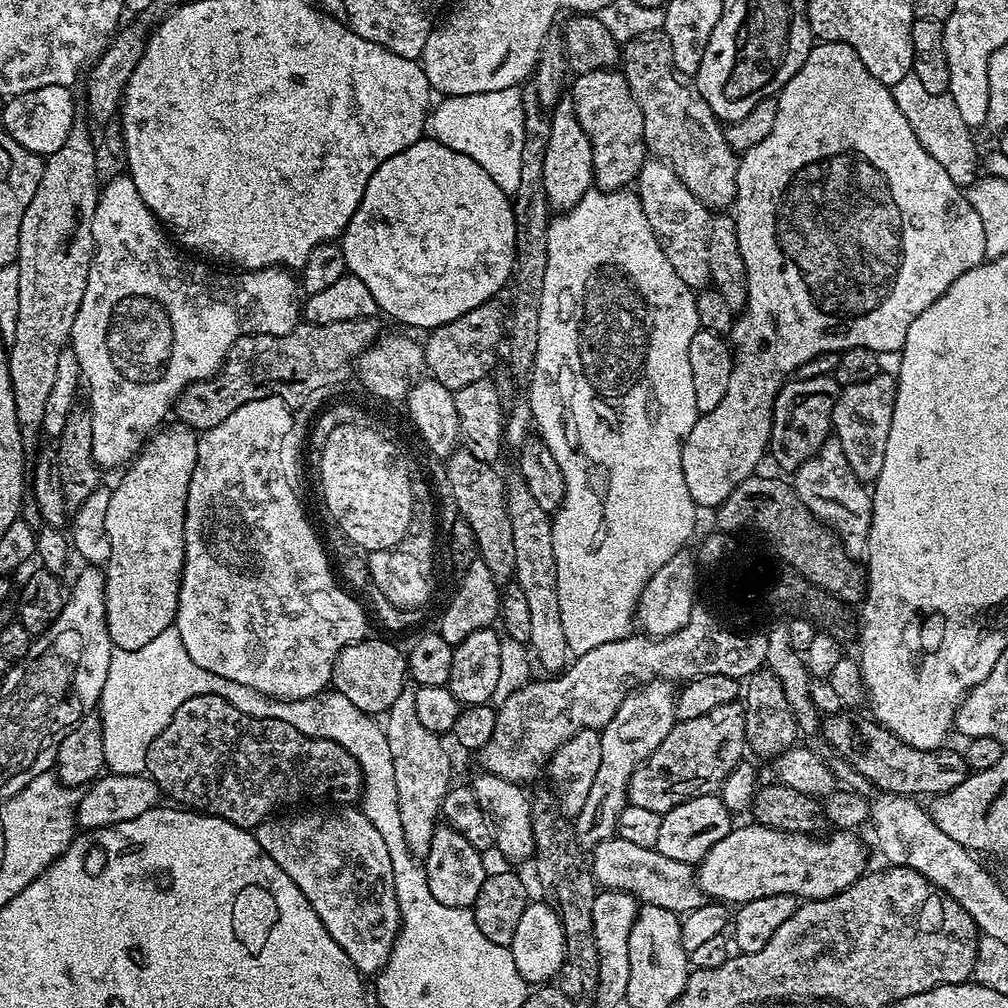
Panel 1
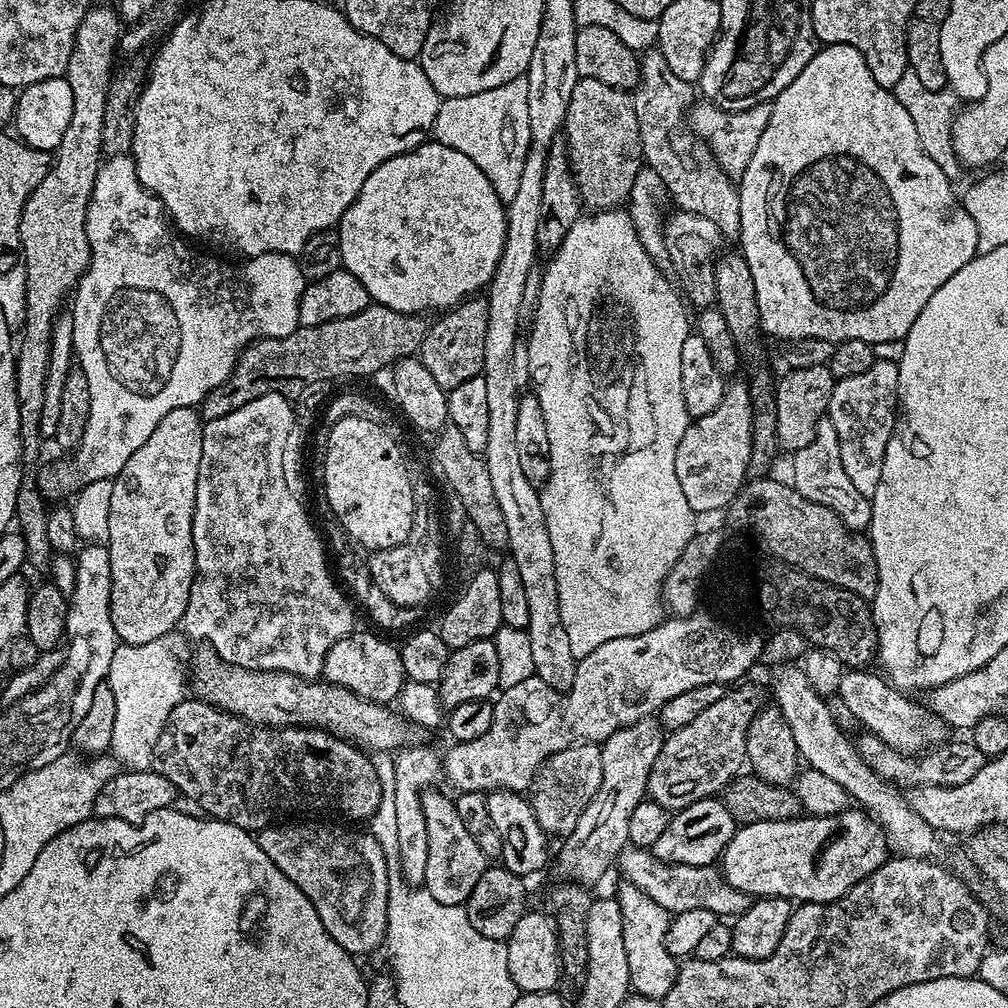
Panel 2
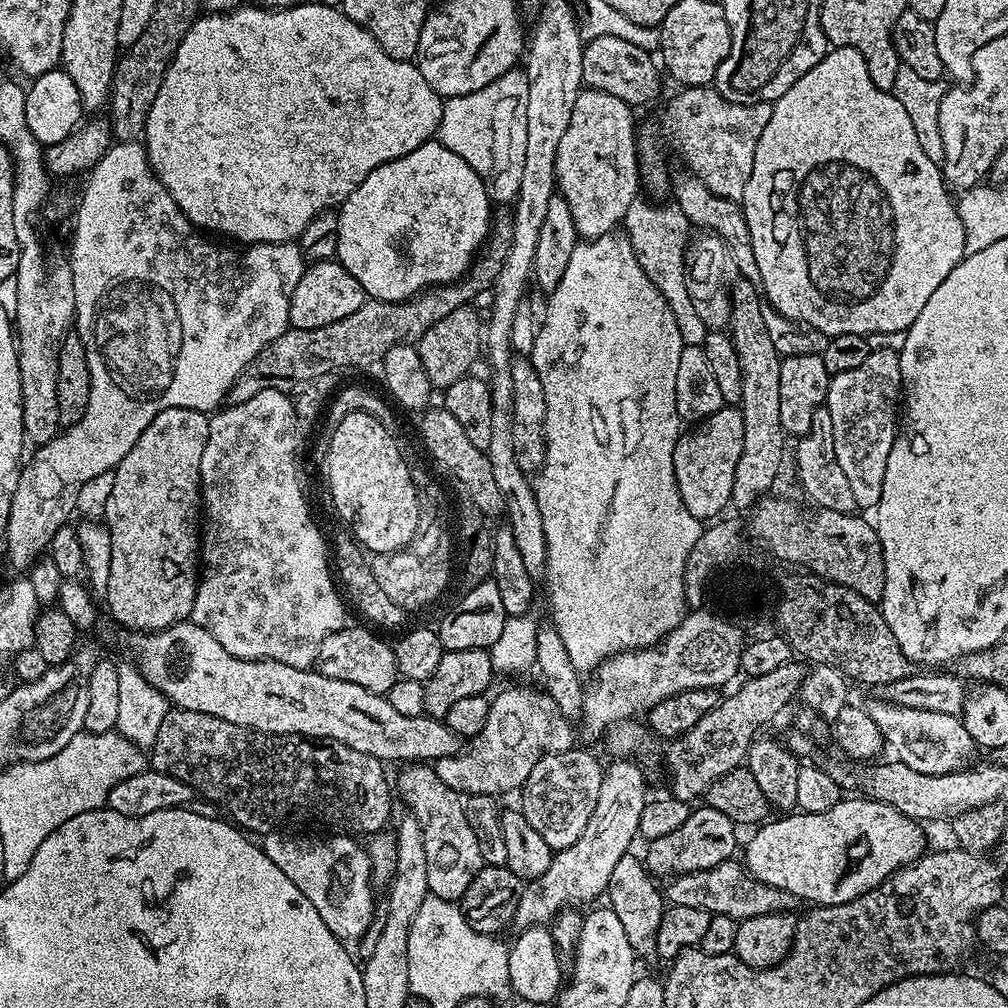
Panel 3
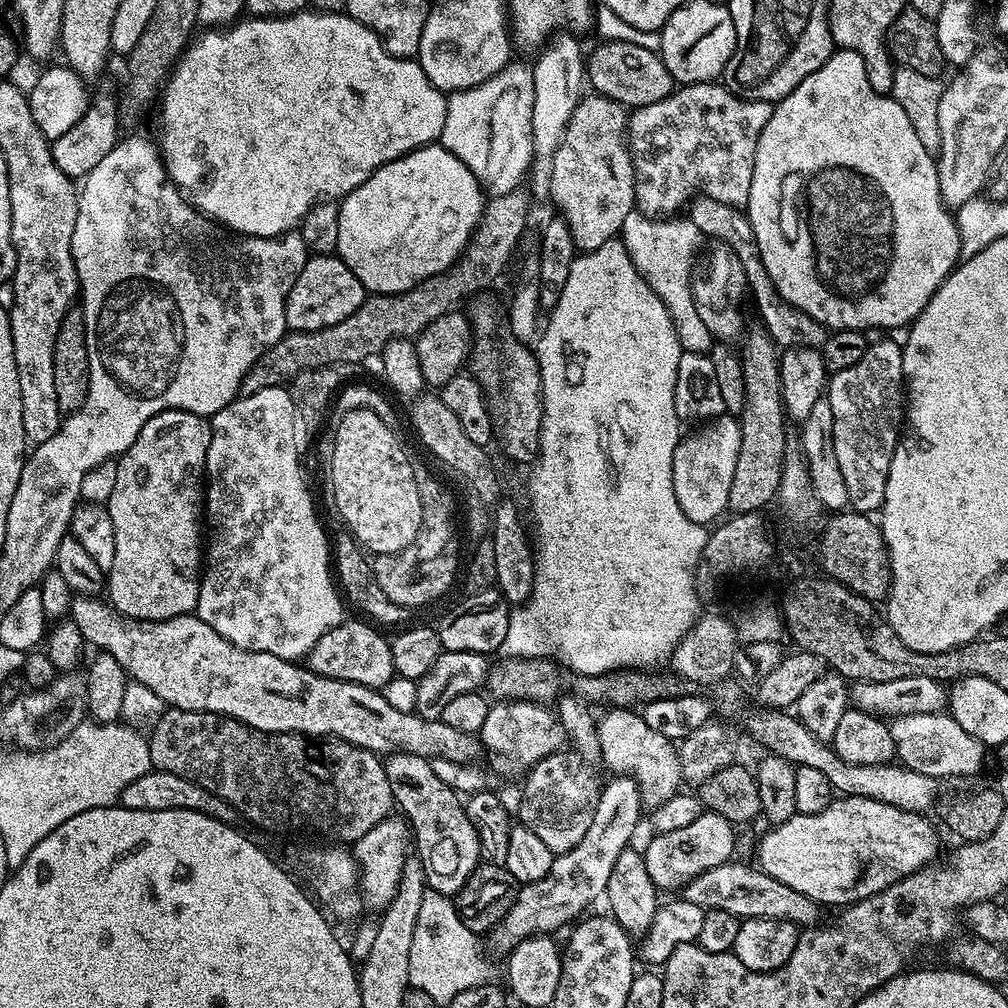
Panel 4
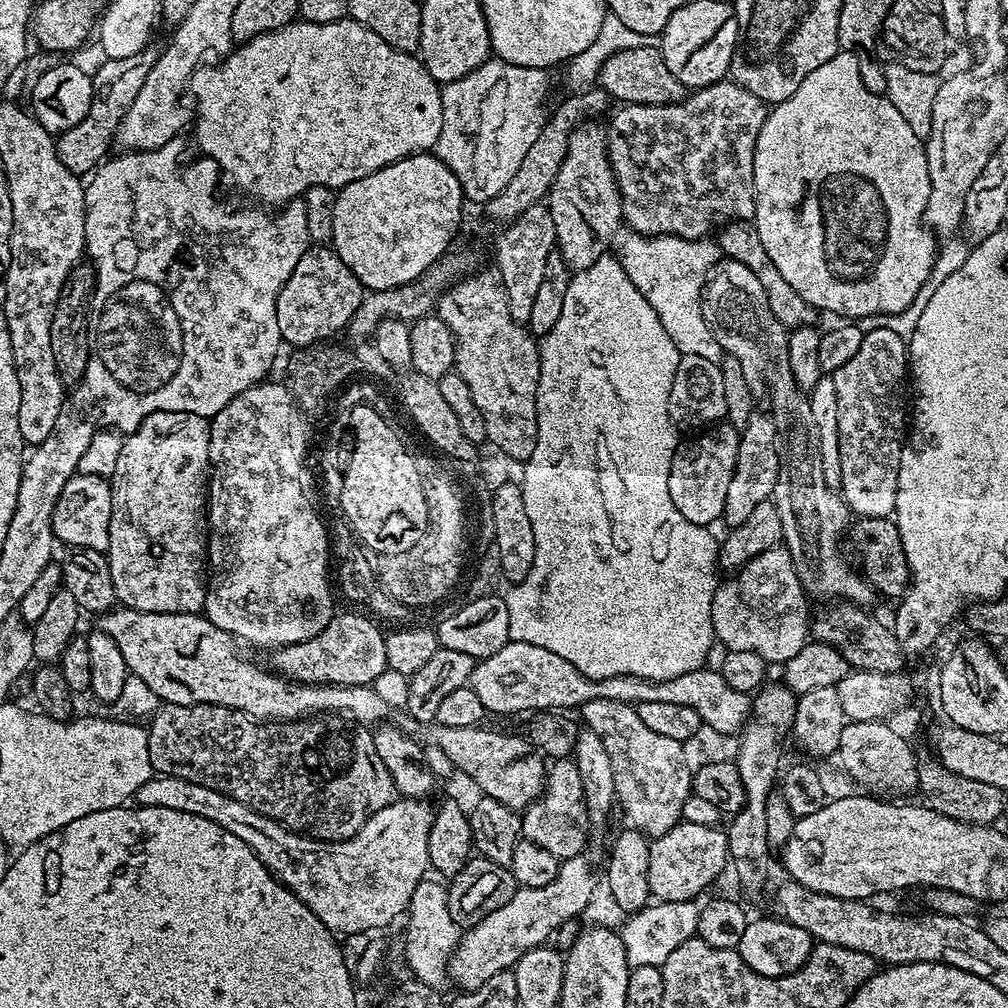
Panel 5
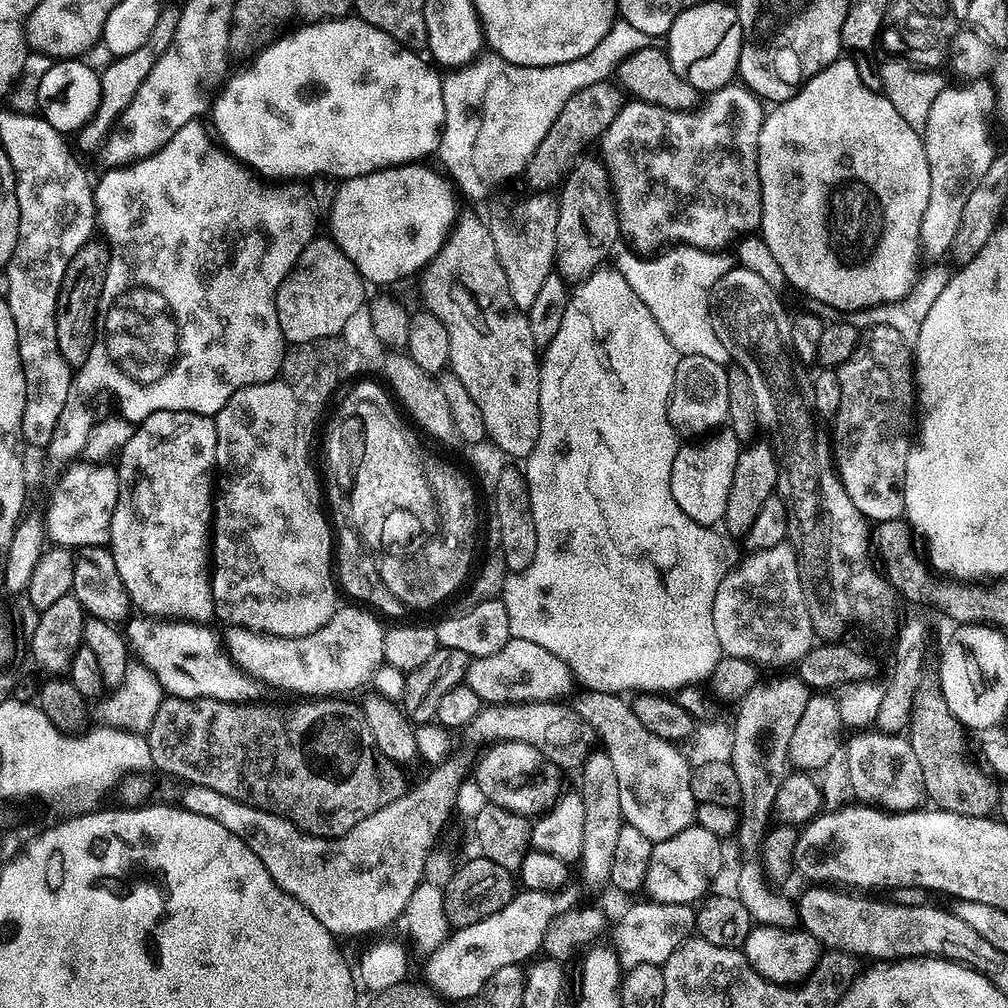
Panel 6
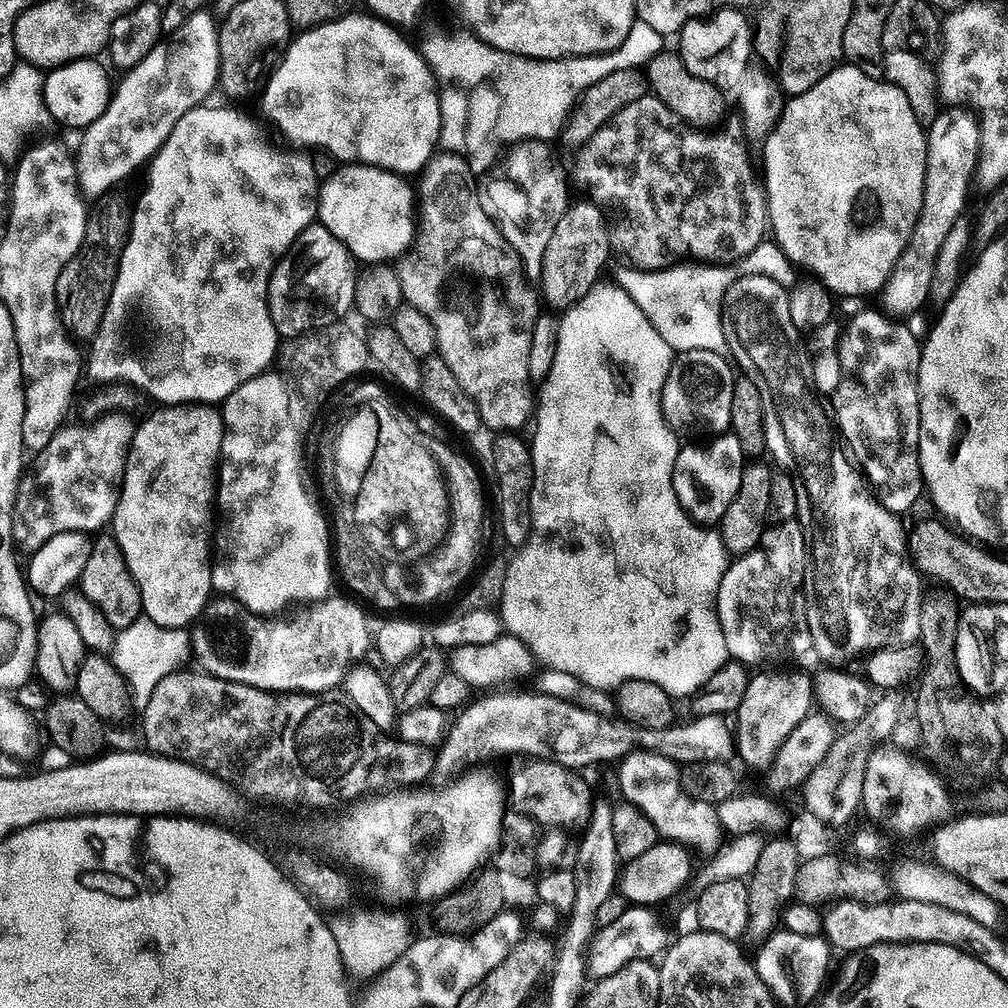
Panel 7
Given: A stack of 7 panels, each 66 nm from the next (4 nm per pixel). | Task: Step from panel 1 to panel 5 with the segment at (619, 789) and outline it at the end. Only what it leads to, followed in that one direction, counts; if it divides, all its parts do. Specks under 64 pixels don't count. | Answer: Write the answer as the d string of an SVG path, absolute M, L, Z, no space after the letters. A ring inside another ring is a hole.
M581 854L563 861L554 882L550 882L546 886L538 886L537 888L517 887L514 898L510 898L510 902L506 902L506 906L498 906L498 910L494 910L494 914L486 914L486 918L482 918L482 922L478 922L472 928L467 929L461 935L460 941L456 944L456 949L452 951L452 956L448 959L446 965L447 979L449 976L457 984L457 989L472 992L490 978L494 978L494 974L512 970L527 951L547 945L551 941L548 939L567 920L574 919L592 900L592 891L596 888L596 880L592 877L592 864L586 856Z

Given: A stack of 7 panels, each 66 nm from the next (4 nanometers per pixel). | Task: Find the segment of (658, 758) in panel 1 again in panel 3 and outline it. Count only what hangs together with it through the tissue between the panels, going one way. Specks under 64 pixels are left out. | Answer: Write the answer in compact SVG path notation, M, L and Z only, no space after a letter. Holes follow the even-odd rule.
M793 658L768 674L745 679L745 684L733 696L725 695L714 710L710 710L710 714L706 714L706 718L694 726L694 730L671 741L669 748L672 749L668 752L668 772L672 775L671 795L692 802L695 796L703 797L708 787L722 778L722 774L741 767L746 760L746 748L744 744L736 744L736 740L751 741L754 736L752 728L766 723L783 710L784 704L797 699L805 675L805 665Z

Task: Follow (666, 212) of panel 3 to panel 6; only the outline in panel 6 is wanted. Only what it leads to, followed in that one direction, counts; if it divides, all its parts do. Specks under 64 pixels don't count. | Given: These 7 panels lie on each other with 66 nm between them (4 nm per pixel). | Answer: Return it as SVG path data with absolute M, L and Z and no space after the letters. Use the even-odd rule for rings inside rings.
M620 238L610 246L608 257L616 272L630 284L636 296L650 310L658 326L674 346L677 355L706 357L726 366L731 363L729 351L714 332L711 315L712 291L717 282L738 266L730 250L711 250L688 245L673 245L655 256L641 256Z

